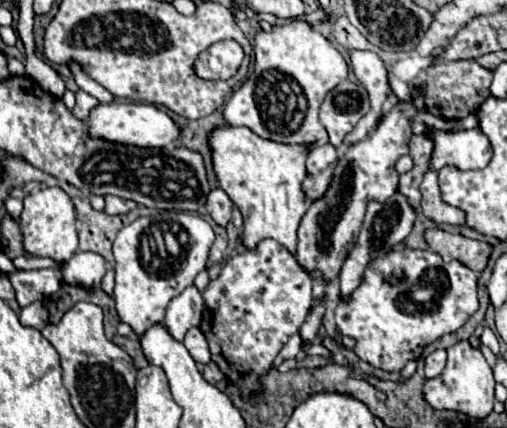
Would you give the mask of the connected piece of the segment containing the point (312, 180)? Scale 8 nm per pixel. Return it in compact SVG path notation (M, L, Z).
M330 165L328 169L324 169L318 175L308 175L304 179L304 193L306 193L306 197L310 201L314 201L314 199L318 199L318 197L322 197L326 193L326 189L328 189L328 185L332 181L332 167L334 165Z

